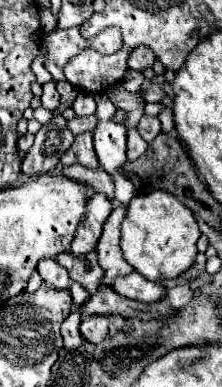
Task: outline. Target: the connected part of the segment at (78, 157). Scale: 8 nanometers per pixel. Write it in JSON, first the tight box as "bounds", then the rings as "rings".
{"bounds":[61,132,99,168],"rings":[[[91,132],[87,134],[79,134],[75,136],[75,142],[71,144],[71,148],[61,156],[61,164],[63,166],[71,166],[71,164],[83,164],[85,168],[99,168],[95,150],[93,150],[93,140],[91,140]]]}

